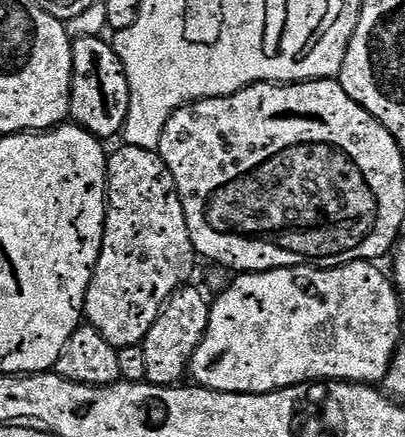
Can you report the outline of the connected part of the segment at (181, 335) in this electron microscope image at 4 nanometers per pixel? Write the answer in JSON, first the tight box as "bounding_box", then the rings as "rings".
{"bounding_box":[141,287,211,386],"rings":[[[180,287],[172,293],[163,312],[147,332],[147,338],[141,342],[145,351],[145,364],[148,365],[147,381],[152,385],[178,386],[184,376],[188,376],[191,360],[197,347],[207,334],[207,324],[211,318],[211,305],[202,288]]]}

